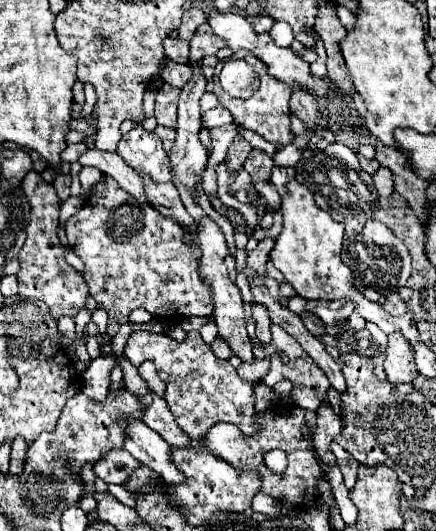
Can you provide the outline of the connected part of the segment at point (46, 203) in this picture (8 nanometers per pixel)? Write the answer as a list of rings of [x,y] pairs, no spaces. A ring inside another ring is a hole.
[[[29,172],[23,178],[23,192],[31,204],[31,220],[27,226],[27,240],[19,252],[21,270],[17,272],[19,280],[19,296],[23,299],[37,298],[49,306],[53,318],[59,316],[77,316],[77,310],[85,306],[85,298],[89,294],[81,272],[69,266],[63,258],[63,246],[57,236],[59,226],[59,200],[55,188],[47,184],[37,172]]]

